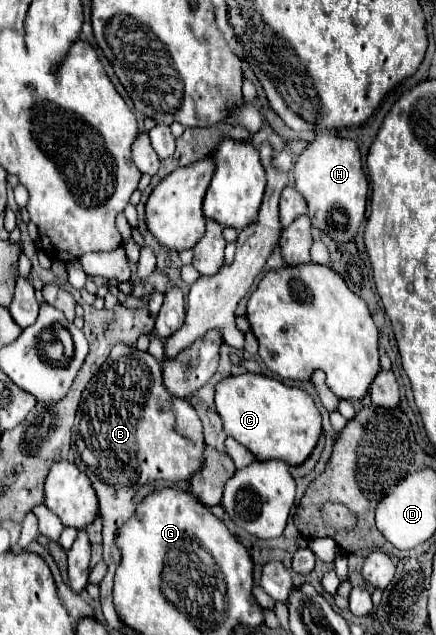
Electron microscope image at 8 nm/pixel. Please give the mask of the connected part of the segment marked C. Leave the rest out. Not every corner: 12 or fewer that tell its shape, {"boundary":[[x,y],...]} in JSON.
{"boundary":[[257,373],[227,377],[225,433],[259,459],[301,465],[321,437],[311,395]]}

